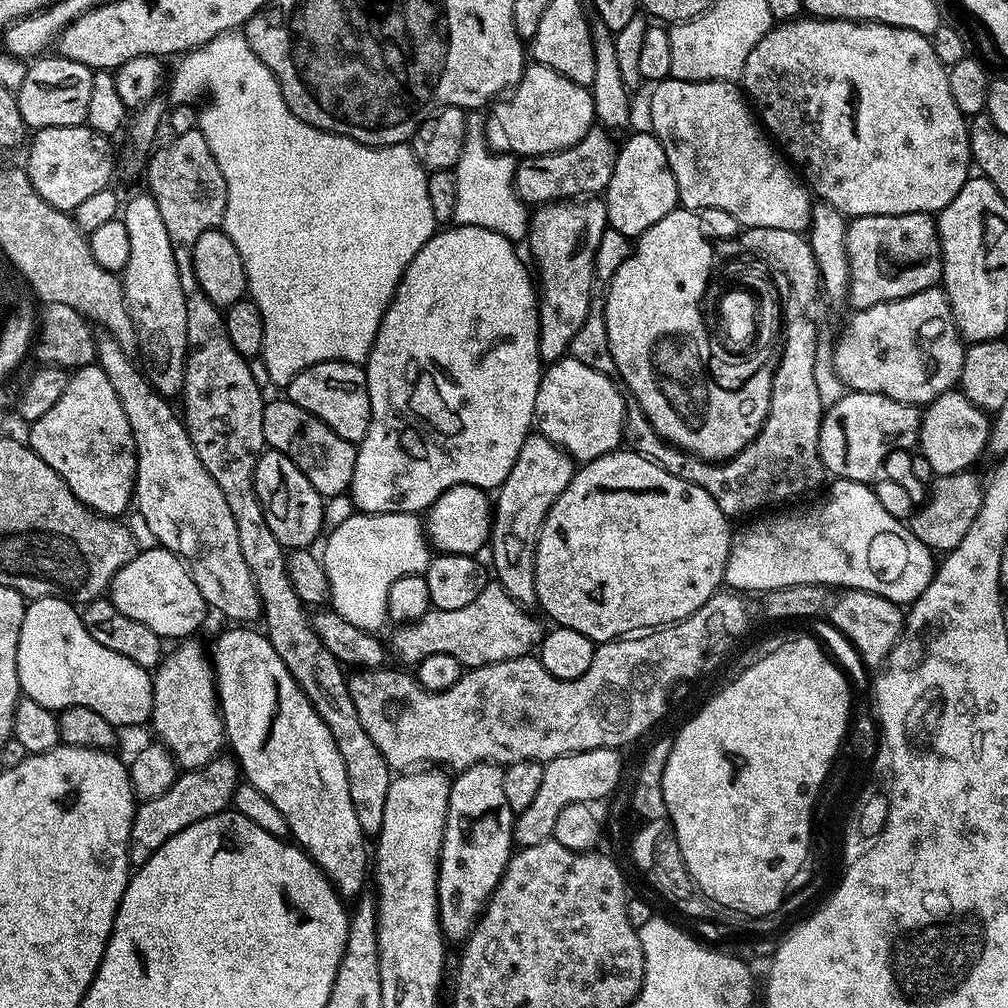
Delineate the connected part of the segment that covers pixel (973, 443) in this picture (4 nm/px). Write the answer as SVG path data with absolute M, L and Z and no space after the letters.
M959 390L943 392L943 394L938 398L934 398L931 404L923 409L920 417L919 455L924 456L927 462L930 462L930 466L933 468L936 476L969 471L973 467L972 463L980 455L985 455L988 446L989 427L989 413L983 412L978 406L974 406L974 402L970 402L970 398L966 398L963 392Z

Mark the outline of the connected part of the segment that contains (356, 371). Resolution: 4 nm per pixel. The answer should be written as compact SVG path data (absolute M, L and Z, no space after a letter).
M327 360L302 370L286 386L287 399L294 401L302 410L314 414L334 434L359 445L366 438L366 430L372 421L368 374L361 365L345 360Z

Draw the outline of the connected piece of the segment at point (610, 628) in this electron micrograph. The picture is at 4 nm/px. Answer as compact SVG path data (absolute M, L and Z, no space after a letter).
M617 450L610 454L602 454L602 458L581 463L570 478L570 486L566 486L566 490L558 494L554 506L550 506L536 543L534 582L536 583L536 604L538 608L541 608L539 611L545 617L548 615L553 620L551 622L553 625L578 630L578 634L586 634L586 638L590 638L596 644L606 644L610 640L628 638L645 630L655 630L685 620L724 584L724 571L733 538L733 533L728 532L728 524L730 524L729 517L725 516L724 511L716 505L714 498L710 498L710 494L702 490L702 486L694 486L670 474L661 464L656 464L653 460L638 455L637 452Z

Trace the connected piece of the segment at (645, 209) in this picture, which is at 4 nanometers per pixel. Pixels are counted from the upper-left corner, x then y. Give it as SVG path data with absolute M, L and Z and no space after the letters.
M651 131L636 132L625 144L619 145L614 174L602 193L608 215L608 227L629 238L641 236L658 218L666 218L678 206L678 190L674 174L666 162L666 150Z

